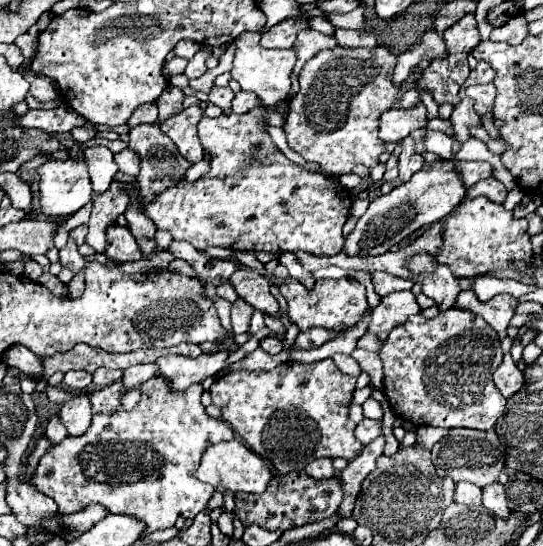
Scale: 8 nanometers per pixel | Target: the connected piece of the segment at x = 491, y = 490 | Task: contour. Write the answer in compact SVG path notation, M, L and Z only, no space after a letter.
M498 482L485 486L483 488L483 506L491 508L496 516L506 520L511 511L506 488Z

